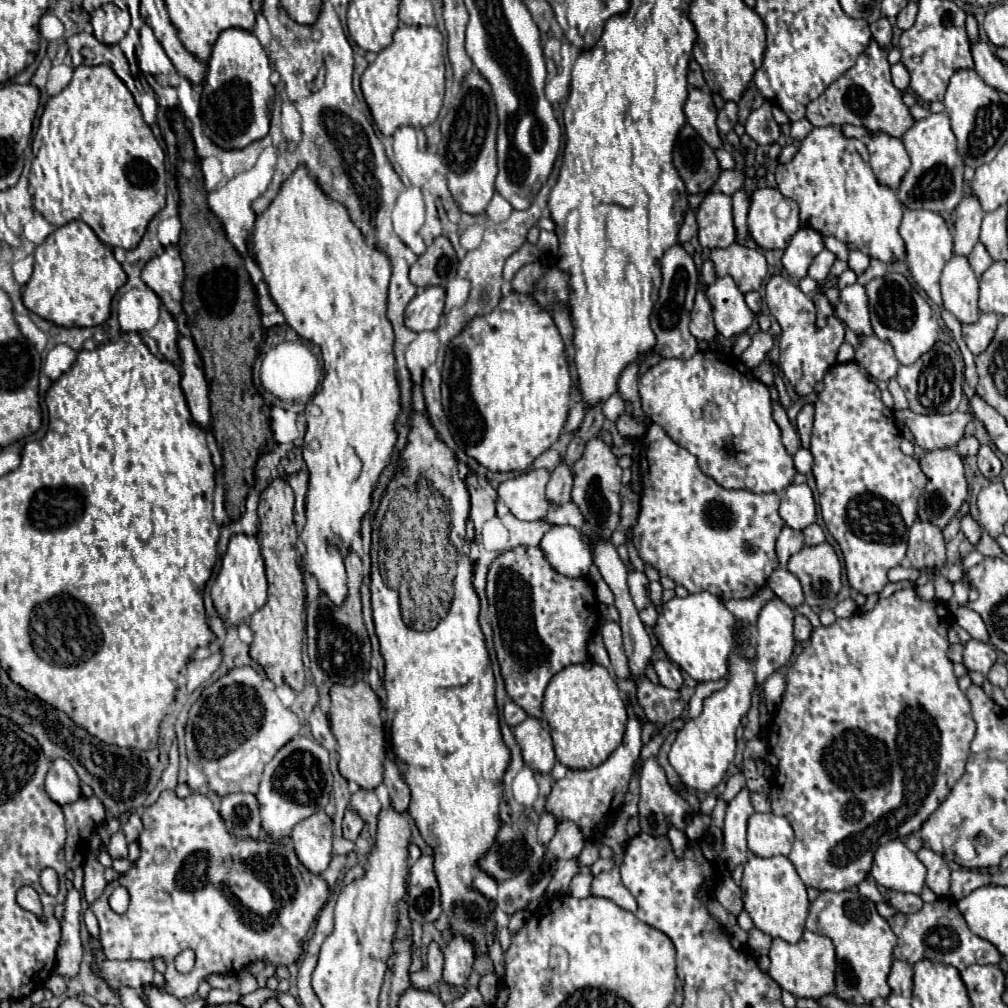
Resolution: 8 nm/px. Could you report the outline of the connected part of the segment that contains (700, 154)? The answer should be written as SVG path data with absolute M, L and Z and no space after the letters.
M686 124L674 146L674 166L678 168L686 190L690 194L706 192L720 178L720 164L714 150L696 134L696 130Z

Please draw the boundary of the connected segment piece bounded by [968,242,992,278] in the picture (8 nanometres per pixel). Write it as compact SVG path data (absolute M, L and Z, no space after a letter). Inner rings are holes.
M978 242L976 244L976 248L970 252L970 256L968 256L968 262L970 262L970 266L972 266L972 270L976 272L976 276L980 278L988 268L990 268L990 264L992 264L992 258L988 256L988 252L986 252L986 248Z

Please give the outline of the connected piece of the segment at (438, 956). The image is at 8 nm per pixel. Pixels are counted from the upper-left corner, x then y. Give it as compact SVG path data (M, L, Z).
M436 942L428 946L428 964L426 968L410 974L410 986L422 992L430 992L436 982L442 978L442 952Z

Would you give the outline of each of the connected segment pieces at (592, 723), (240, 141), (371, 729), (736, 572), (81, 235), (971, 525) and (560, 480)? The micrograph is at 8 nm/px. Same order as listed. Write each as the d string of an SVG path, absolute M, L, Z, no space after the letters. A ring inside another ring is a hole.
M574 664L560 670L544 692L542 714L548 720L558 762L574 770L602 764L620 746L628 720L614 678L598 664Z
M228 28L220 34L208 60L208 74L202 88L202 126L204 134L212 138L216 146L242 150L268 134L270 106L276 94L270 84L270 72L268 56L252 32Z
M366 682L354 686L332 686L330 688L332 708L330 724L332 734L338 740L338 770L346 780L356 782L364 790L374 790L382 784L382 760L384 760L384 720L380 716L380 700Z
M650 424L642 438L640 450L640 472L642 472L642 494L640 494L640 514L638 524L632 530L632 544L636 546L640 558L652 564L660 576L672 578L676 584L682 584L688 592L710 592L718 600L746 600L752 598L760 588L766 586L766 578L774 568L758 568L758 564L778 564L774 544L778 534L786 526L794 530L804 530L816 520L816 506L812 490L808 484L790 484L784 490L782 502L776 492L756 494L750 490L726 490L716 484L712 478L702 474L696 464L696 458L674 444L670 436L658 426Z
M74 220L74 222L68 222L60 228L56 228L42 244L36 246L34 272L24 286L22 300L30 312L38 314L40 318L44 318L48 322L54 322L56 326L66 326L66 328L98 326L108 320L112 296L124 282L126 282L126 274L124 274L122 266L116 262L112 250L98 240L98 236L94 234L94 230L88 224L84 224L82 220Z
M966 512L964 516L962 516L962 520L960 520L960 526L962 526L962 532L964 532L964 536L972 542L972 544L976 544L978 540L980 540L980 526L978 526L978 522L970 516L970 512Z
M562 460L552 472L546 494L552 504L562 504L562 502L570 500L570 492L572 492L572 468L568 464L564 464L564 460Z

